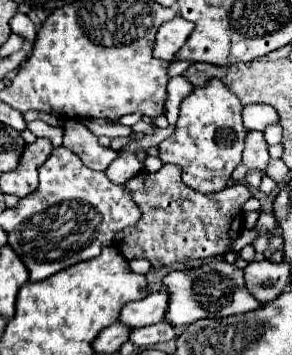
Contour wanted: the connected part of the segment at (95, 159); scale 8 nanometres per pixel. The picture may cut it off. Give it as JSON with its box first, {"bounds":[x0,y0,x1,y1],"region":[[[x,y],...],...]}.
{"bounds":[64,121,118,171],"region":[[[68,121],[64,127],[64,147],[78,155],[86,167],[94,171],[106,171],[106,167],[118,157],[118,151],[102,147],[96,135],[92,135],[90,129],[80,125],[78,121]]]}

